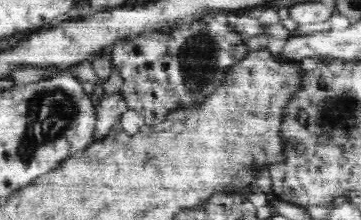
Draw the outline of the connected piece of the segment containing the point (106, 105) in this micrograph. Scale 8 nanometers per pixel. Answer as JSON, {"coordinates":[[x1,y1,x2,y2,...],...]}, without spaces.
{"coordinates":[[114,93,105,95,97,108,97,122,94,126,93,139,100,140,104,136,112,133,112,125,121,121,121,115,128,110,123,95]]}

